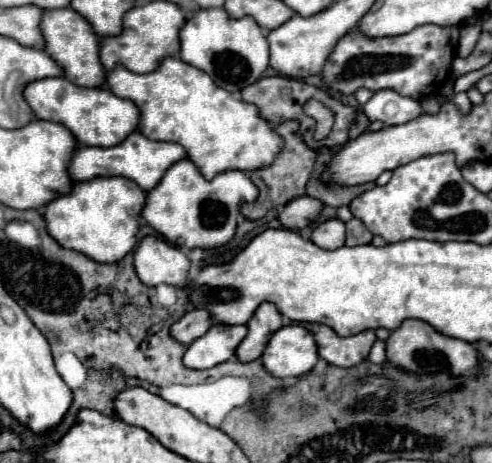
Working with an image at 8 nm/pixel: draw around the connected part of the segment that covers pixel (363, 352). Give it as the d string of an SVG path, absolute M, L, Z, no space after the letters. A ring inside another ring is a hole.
M319 326L319 330L315 332L315 340L317 340L319 356L323 360L327 360L333 366L351 368L361 364L369 356L369 350L377 340L377 336L373 330L365 330L361 334L343 338L333 328Z

